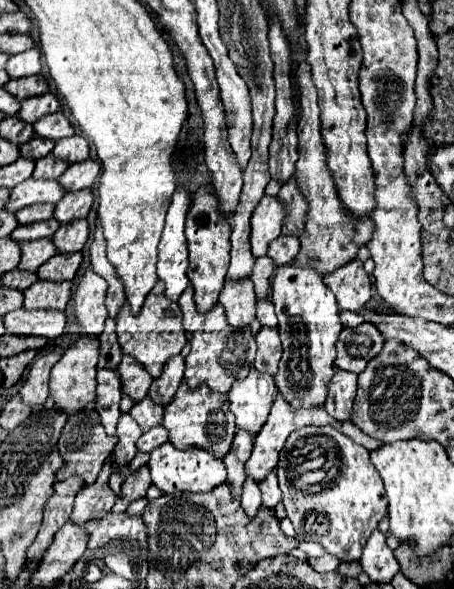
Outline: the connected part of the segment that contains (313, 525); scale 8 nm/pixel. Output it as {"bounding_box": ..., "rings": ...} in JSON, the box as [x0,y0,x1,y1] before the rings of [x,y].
{"bounding_box":[277,425,389,563],"rings":[[[331,425],[315,427],[315,431],[319,437],[317,447],[335,453],[335,457],[337,457],[335,465],[339,469],[339,475],[331,481],[331,487],[327,485],[319,493],[299,491],[295,487],[295,483],[289,479],[287,457],[285,457],[285,453],[291,451],[291,445],[305,443],[301,439],[307,435],[301,435],[303,431],[295,431],[293,435],[289,435],[289,439],[285,443],[287,447],[283,449],[283,455],[281,455],[281,463],[277,465],[279,487],[283,491],[283,507],[287,511],[287,517],[291,519],[299,539],[315,541],[315,543],[323,545],[323,549],[329,555],[335,555],[337,559],[341,559],[341,563],[359,561],[369,535],[379,525],[379,521],[387,515],[389,501],[387,501],[383,483],[381,483],[381,477],[377,475],[377,469],[373,467],[373,463],[369,459],[369,451],[365,447],[357,445],[355,441],[351,441],[349,437],[345,437],[341,431],[337,431]]]}

